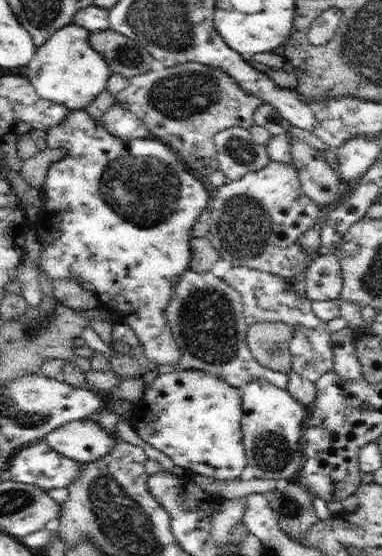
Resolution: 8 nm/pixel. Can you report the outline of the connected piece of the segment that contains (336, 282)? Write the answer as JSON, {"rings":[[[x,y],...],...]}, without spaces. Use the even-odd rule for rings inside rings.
{"rings":[[[334,253],[318,254],[307,268],[305,281],[310,300],[338,299],[343,286],[338,257]]]}

